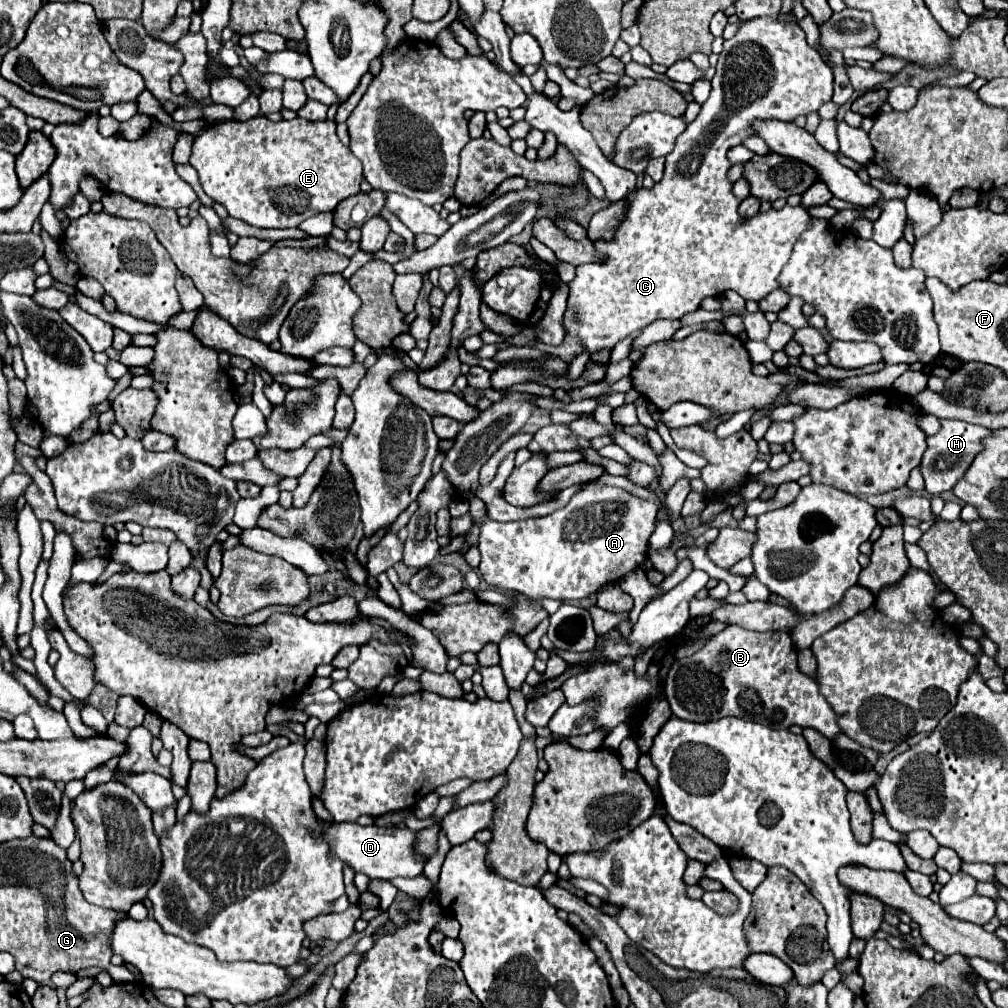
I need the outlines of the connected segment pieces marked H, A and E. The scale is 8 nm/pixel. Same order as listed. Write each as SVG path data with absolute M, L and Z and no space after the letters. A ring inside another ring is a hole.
M922 416L920 418L920 428L928 436L926 438L928 448L926 448L924 456L922 456L920 468L922 468L922 476L924 476L924 482L926 482L926 490L930 494L940 494L940 492L952 490L954 484L970 468L974 458L982 452L982 448L984 448L982 440L992 434L992 430L988 430L988 428L974 426L974 424L968 424L968 422L962 422L962 420L940 420L940 424L938 424L936 416ZM938 426L940 426L940 430L938 430Z
M586 482L570 498L570 502L542 518L528 518L520 522L484 522L480 532L480 572L482 578L496 588L524 594L530 600L582 600L596 594L602 586L618 582L624 574L636 570L646 560L648 540L654 534L658 504L640 496L634 496L622 488Z
M252 118L248 122L226 120L210 124L194 138L190 166L196 168L204 192L220 202L232 218L258 228L296 228L302 220L320 212L332 212L338 202L360 192L362 166L348 146L336 136L336 124L330 120L310 122L304 118L272 122Z

